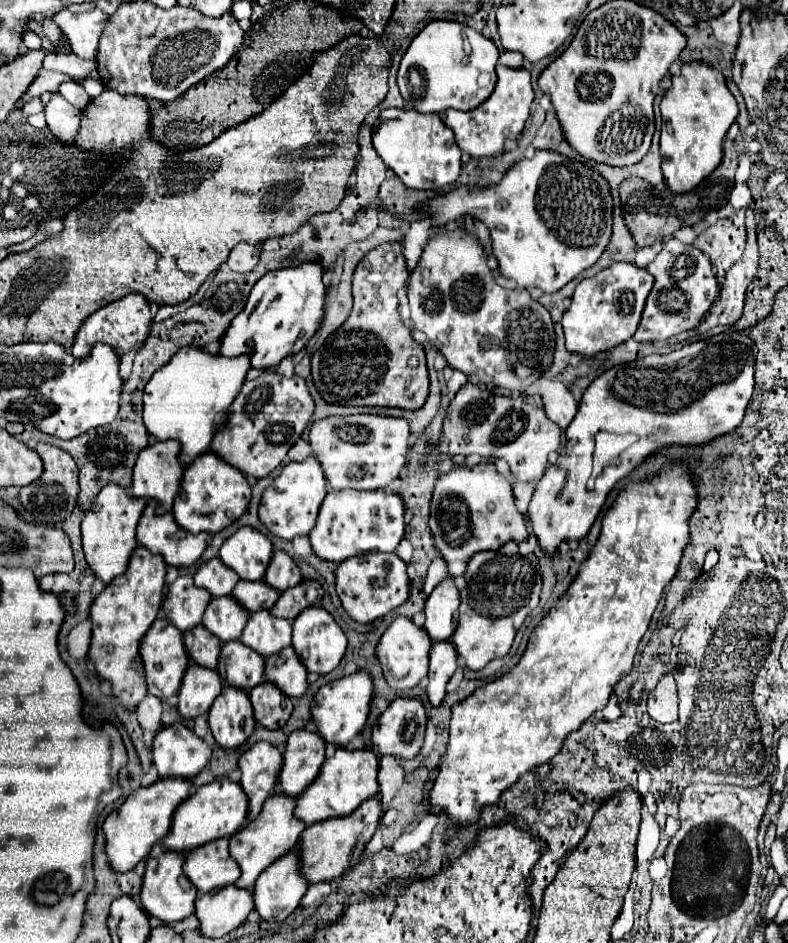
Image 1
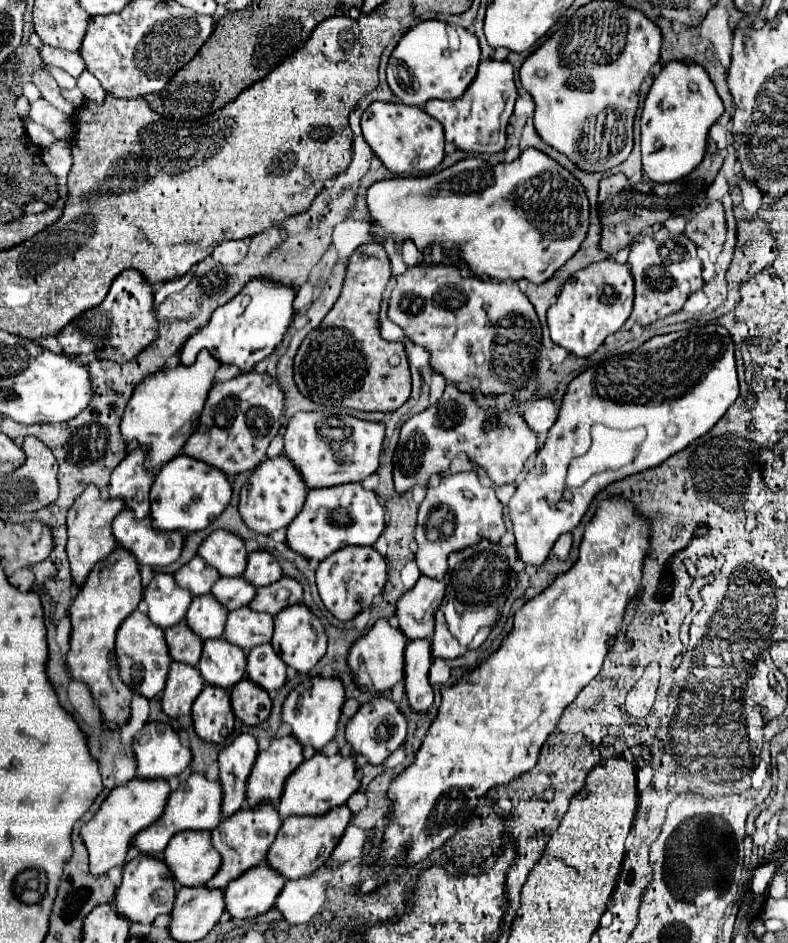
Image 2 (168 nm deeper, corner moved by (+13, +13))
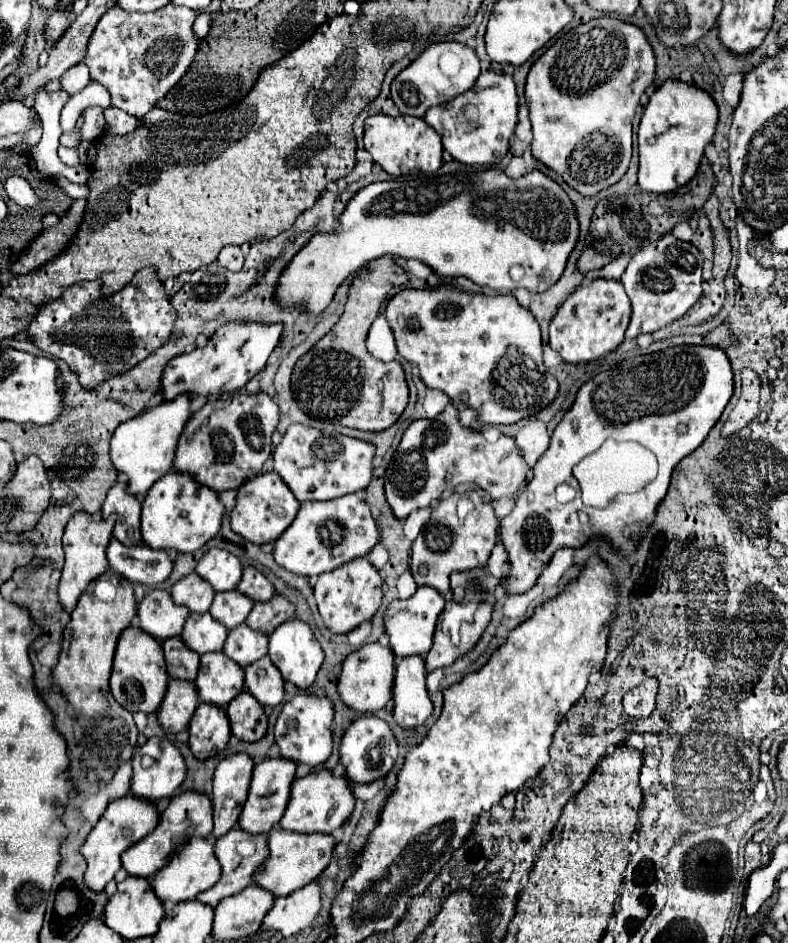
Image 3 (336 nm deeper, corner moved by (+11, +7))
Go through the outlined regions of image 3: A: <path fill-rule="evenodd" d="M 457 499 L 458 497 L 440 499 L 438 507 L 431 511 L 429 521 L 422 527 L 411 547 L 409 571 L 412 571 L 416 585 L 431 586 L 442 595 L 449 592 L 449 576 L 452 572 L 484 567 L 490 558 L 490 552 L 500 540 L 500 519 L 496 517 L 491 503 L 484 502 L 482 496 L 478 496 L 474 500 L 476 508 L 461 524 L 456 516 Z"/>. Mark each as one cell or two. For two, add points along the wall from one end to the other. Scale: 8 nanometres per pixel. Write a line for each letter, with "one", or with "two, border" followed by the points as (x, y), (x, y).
A: one

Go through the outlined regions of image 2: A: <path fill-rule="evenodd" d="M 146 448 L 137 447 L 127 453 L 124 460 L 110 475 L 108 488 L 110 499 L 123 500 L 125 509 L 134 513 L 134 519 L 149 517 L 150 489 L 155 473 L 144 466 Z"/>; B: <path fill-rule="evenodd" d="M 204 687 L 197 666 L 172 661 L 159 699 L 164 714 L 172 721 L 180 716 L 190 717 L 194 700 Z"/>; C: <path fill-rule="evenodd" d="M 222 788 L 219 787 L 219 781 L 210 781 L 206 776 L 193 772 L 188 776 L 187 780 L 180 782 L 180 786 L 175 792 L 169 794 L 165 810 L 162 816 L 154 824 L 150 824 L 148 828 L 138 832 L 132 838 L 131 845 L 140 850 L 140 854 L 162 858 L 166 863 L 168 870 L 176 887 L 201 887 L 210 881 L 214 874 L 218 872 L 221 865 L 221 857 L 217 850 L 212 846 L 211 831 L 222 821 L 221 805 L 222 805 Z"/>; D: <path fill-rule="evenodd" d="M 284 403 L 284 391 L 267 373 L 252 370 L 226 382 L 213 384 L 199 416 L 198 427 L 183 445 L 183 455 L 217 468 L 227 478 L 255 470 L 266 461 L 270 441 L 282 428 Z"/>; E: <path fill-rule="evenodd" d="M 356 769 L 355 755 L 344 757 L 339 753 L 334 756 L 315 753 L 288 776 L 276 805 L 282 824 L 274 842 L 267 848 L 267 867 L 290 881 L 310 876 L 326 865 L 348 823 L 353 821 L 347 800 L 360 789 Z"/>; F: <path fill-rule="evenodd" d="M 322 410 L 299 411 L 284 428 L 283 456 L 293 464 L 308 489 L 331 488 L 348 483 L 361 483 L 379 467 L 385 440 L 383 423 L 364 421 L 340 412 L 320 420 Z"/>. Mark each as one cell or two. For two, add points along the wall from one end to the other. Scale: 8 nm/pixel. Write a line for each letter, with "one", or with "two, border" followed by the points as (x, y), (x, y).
A: one
B: one
C: two, border (210, 831), (193, 829), (179, 831), (165, 845), (161, 857)
D: one
E: two, border (346, 805), (334, 807), (323, 815), (290, 815), (282, 819)
F: one

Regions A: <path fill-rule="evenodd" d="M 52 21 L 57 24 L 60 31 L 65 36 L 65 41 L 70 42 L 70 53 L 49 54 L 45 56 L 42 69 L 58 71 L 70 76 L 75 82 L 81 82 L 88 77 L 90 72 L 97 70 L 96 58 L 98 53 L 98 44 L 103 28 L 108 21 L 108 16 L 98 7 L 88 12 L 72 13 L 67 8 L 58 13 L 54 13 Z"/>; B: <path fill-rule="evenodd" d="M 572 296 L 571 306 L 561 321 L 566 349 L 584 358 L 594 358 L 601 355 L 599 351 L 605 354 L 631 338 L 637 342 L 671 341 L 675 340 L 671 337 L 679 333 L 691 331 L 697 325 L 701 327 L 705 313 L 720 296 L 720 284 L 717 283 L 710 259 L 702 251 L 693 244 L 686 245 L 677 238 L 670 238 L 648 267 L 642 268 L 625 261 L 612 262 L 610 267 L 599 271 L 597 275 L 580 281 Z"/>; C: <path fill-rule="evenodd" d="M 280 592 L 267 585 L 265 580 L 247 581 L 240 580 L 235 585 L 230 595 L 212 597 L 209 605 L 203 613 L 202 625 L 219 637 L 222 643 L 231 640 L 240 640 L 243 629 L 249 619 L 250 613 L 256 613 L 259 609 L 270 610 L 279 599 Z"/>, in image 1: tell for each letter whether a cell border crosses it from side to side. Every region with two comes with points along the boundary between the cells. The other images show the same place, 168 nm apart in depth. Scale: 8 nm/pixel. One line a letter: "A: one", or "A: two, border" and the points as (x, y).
A: two, border (70, 52), (72, 51), (80, 58), (95, 61)
B: two, border (646, 267), (646, 270), (654, 280), (646, 296), (636, 331), (632, 335), (633, 337)
C: two, border (230, 593), (239, 603), (249, 613)

